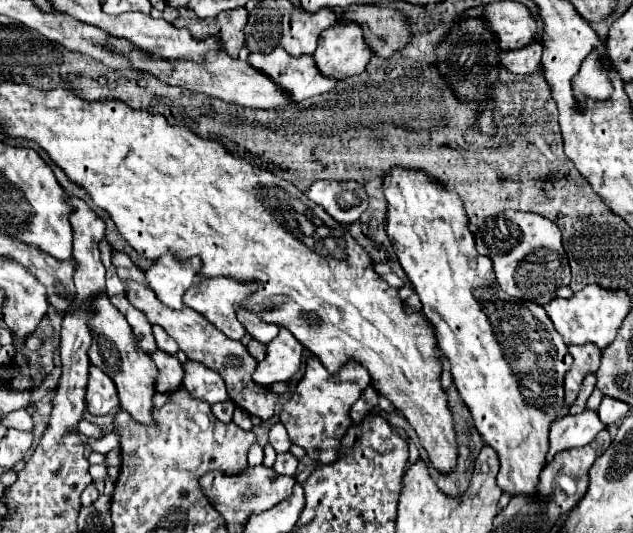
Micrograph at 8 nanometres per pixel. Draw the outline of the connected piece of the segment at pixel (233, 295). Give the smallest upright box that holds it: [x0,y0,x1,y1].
[183,278,255,340]

